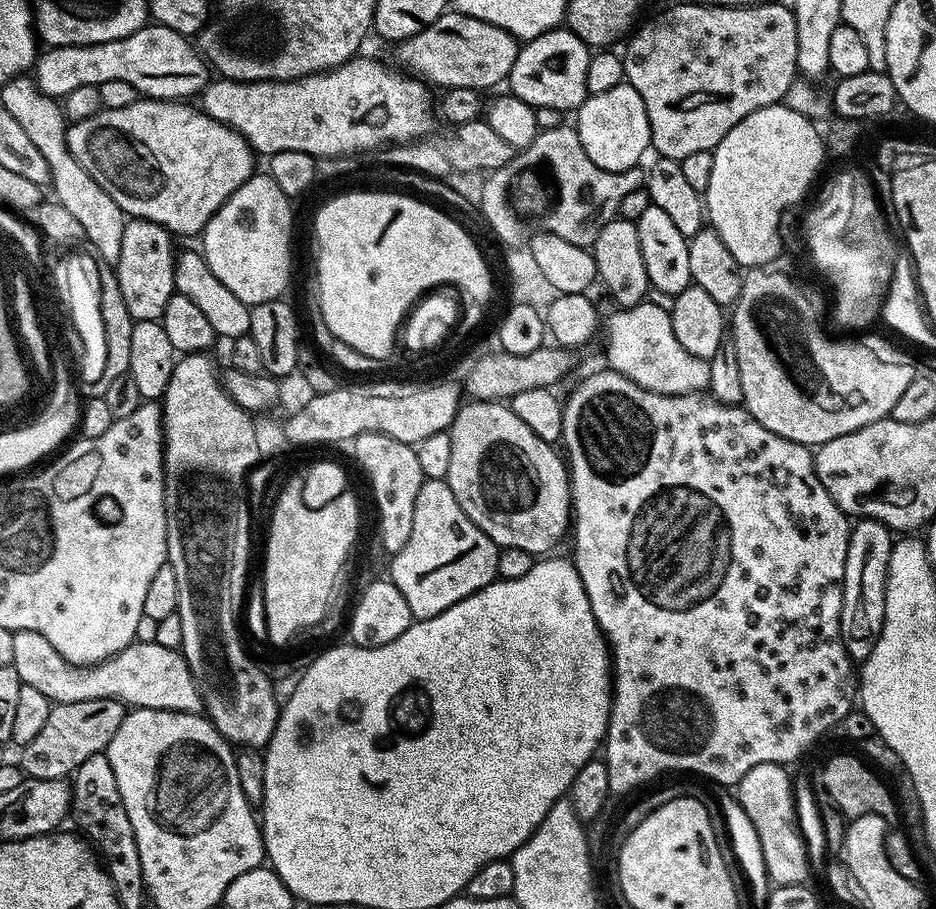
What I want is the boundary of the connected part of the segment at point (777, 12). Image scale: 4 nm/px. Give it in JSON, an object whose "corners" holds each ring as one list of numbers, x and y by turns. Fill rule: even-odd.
{"corners":[[710,2,676,4,673,8,658,13,653,20,648,20,644,25,642,24,627,37,626,43,628,42,628,45,622,48,624,78,626,83,634,86,634,90,638,90,638,94,642,94,642,102,646,106,646,114,650,122,651,147,657,148,657,153,660,156,680,161,682,158,686,158,686,154,698,154,698,150,712,152,718,146,718,142,722,142,722,138,726,138,726,134,730,134,730,130,734,130,734,126,738,126,738,122,742,122,742,118,754,114,754,110,762,110,769,108,771,104,781,103,787,97,790,86,797,83,798,26,791,7,787,3,764,4,764,2,758,2,749,8,714,6]]}

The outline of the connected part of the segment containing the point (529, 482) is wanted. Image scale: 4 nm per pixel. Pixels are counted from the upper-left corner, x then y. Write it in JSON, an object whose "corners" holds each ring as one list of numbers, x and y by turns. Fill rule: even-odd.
{"corners":[[478,400,461,403,450,431,452,433,452,441,450,442,450,470,446,479,450,490,454,490,454,498,458,498,458,506,462,506,464,513,500,548,517,548,518,550,526,550,533,554,551,553,548,551,563,538,564,531,567,528,569,531,570,517,574,512,572,507,570,473,566,467,565,457,559,451,556,453,557,449,553,445,547,444,542,438,538,438,538,434,534,434,534,430,530,430,530,426,526,426,526,422,522,422,522,418,518,418,518,414,514,414,514,410,504,402]]}

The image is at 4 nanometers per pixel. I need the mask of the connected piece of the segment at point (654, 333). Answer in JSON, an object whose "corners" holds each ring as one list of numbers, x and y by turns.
{"corners":[[643,300,632,308,617,309,609,320,607,317,606,328,607,324,608,344,604,356,611,371,621,373,644,389,667,396,681,396,684,393,701,392,708,388,711,361,697,358,683,349,682,344,674,335,671,313,662,307]]}

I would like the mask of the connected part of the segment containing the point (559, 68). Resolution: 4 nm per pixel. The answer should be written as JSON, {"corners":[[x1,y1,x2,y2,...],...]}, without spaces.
{"corners":[[567,26,552,28,521,47,518,58,506,81,511,95,530,107,553,108,568,114,580,107,589,94,586,90,586,66,590,66,592,52,582,38]]}

